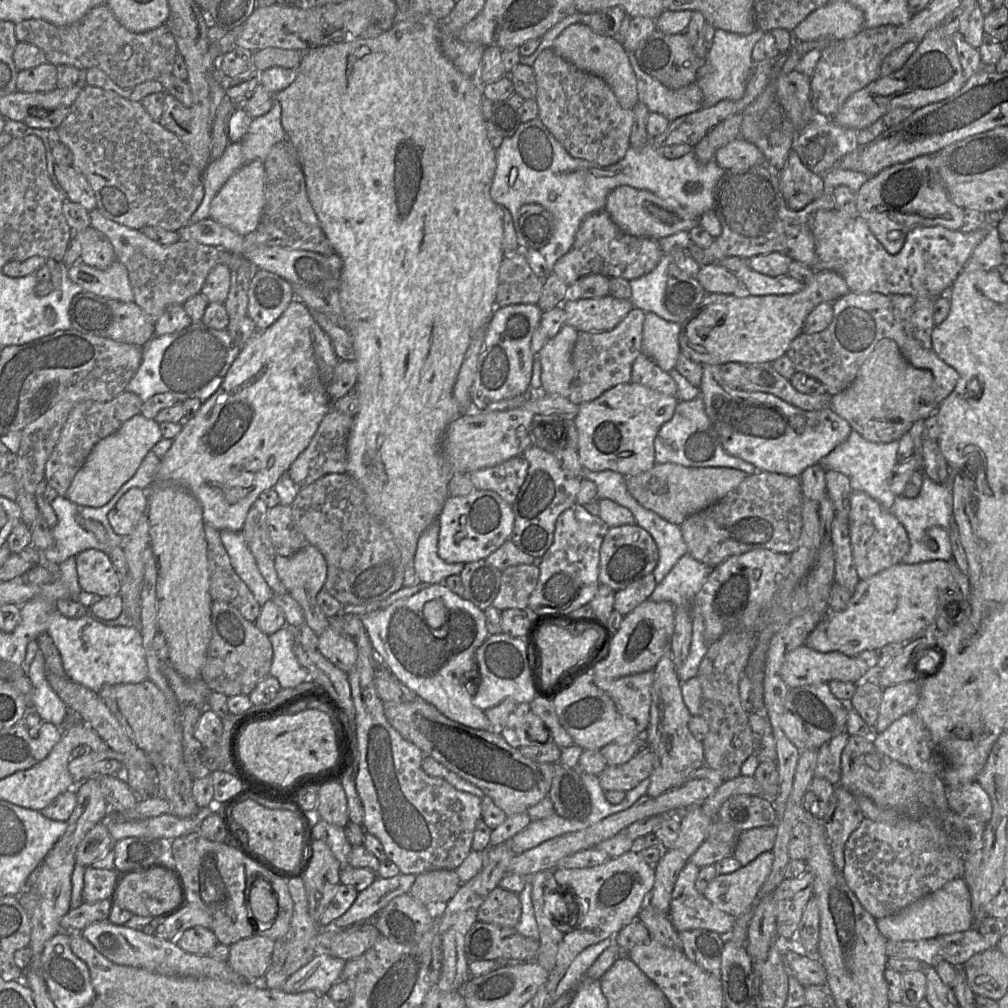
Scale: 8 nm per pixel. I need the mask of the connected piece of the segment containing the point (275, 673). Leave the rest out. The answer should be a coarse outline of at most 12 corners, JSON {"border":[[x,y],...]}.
{"border":[[293,628],[268,636],[269,675],[281,688],[309,680],[295,653]]}

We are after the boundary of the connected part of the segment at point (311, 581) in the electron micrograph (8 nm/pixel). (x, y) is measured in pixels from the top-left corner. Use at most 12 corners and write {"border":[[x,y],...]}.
{"border":[[306,544],[276,555],[279,580],[319,636],[329,625],[316,601],[327,563]]}

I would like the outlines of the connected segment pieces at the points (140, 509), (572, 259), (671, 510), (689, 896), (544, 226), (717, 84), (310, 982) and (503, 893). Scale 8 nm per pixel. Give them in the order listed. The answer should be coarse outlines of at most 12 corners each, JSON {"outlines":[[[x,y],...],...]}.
{"outlines":[[[128,490],[108,513],[128,537],[146,513],[147,490]],[[602,209],[584,218],[551,273],[569,286],[601,274],[630,281],[664,254]],[[654,464],[628,491],[670,523],[736,489],[729,467]],[[688,861],[671,895],[678,932],[705,929],[728,936],[736,917],[697,891]],[[524,204],[516,231],[520,249],[539,250],[554,234],[554,216]],[[715,29],[696,77],[702,107],[740,99],[767,32]],[[319,954],[294,972],[281,989],[327,994],[346,962]],[[496,887],[477,921],[515,928],[519,895]]]}

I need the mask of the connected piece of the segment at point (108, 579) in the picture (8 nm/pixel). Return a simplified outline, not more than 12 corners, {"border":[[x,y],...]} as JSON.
{"border":[[108,555],[76,556],[81,590],[110,597],[121,581]]}

